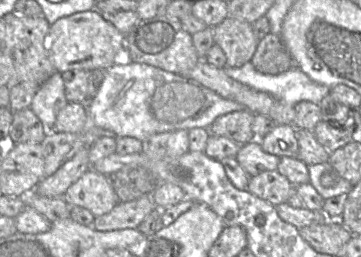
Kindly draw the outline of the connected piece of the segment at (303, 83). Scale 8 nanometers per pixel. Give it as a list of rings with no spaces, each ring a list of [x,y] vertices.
[[[251,61],[241,67],[224,67],[222,69],[234,80],[258,91],[266,92],[290,105],[301,101],[319,104],[332,88],[314,82],[297,66],[277,75],[259,72]]]

